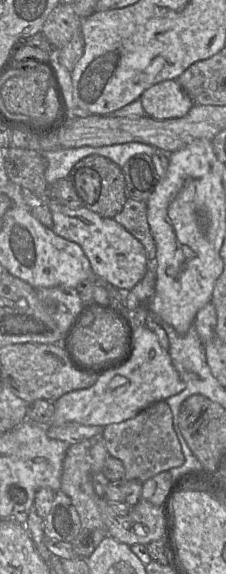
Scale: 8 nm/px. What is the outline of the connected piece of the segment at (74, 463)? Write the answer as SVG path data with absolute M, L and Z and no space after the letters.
M102 434L93 436L69 446L62 464L60 490L65 493L74 505L83 529L95 530L104 528L98 508L98 496L95 494L92 477L101 472L106 458L109 456Z

